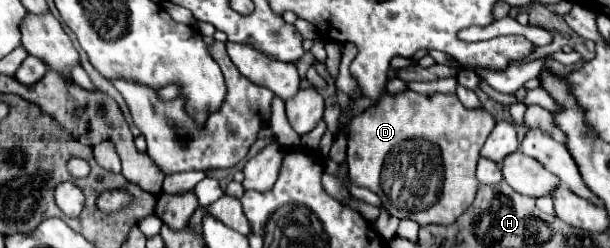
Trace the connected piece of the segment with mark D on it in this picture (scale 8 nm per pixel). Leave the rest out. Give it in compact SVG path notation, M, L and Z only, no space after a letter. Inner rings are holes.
M412 90L392 96L386 92L382 100L364 114L350 120L348 134L348 176L356 186L364 186L380 196L382 206L396 218L408 218L420 226L456 222L460 214L476 198L480 182L476 180L476 162L480 158L480 146L494 128L494 118L486 110L468 110L456 98L456 94L432 94L422 96Z

